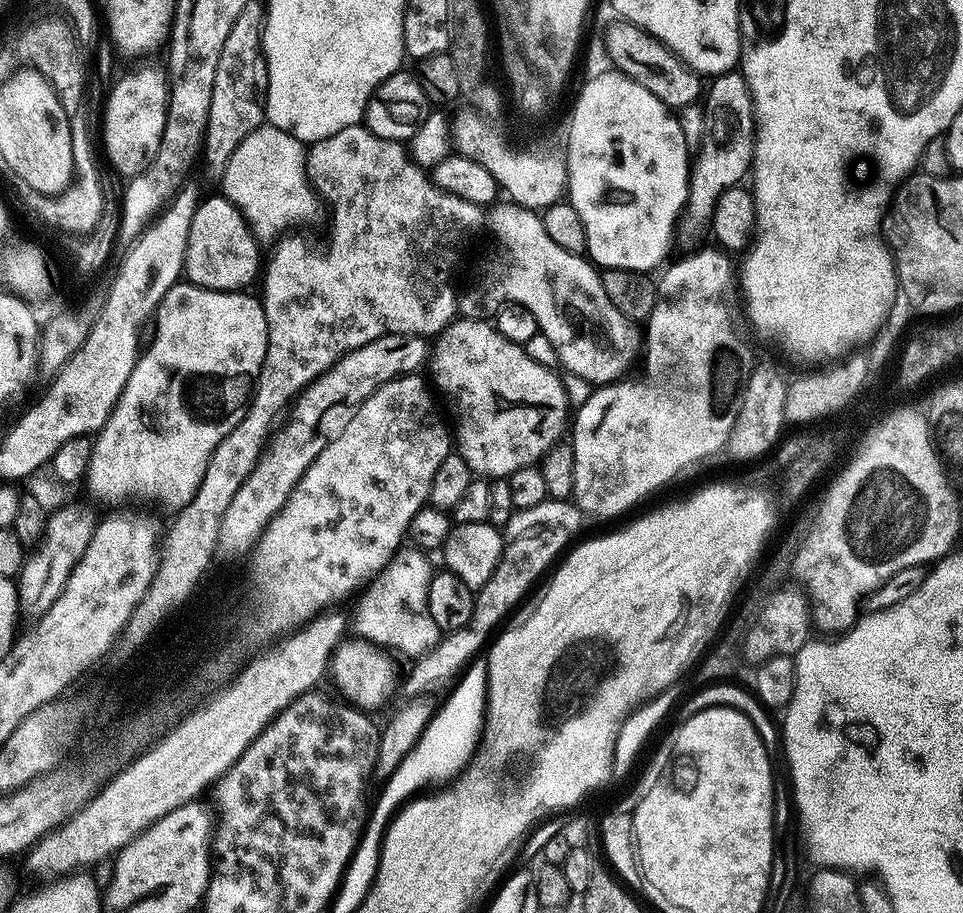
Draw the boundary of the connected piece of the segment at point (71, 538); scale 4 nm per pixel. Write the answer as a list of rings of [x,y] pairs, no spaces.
[[[60,508],[49,515],[48,525],[39,541],[36,553],[29,555],[24,561],[24,569],[18,577],[20,594],[20,610],[25,617],[39,618],[62,594],[74,566],[82,558],[86,546],[92,537],[93,520],[86,518],[74,508]]]

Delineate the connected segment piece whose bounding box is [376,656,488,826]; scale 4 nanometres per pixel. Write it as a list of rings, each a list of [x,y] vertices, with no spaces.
[[[475,657],[469,666],[464,670],[459,677],[460,682],[451,692],[448,700],[441,703],[435,715],[425,728],[421,738],[415,745],[413,751],[407,755],[405,760],[399,764],[396,771],[393,772],[384,783],[384,790],[380,794],[380,805],[377,806],[376,812],[380,815],[381,825],[391,823],[393,816],[397,810],[414,795],[417,795],[418,790],[430,786],[432,784],[441,784],[451,781],[463,771],[465,765],[471,760],[473,753],[476,751],[476,746],[479,743],[480,734],[483,731],[484,711],[487,708],[488,694],[488,661],[485,657]]]

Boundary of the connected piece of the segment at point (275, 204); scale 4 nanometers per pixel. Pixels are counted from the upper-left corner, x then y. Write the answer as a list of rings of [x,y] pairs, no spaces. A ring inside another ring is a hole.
[[[271,126],[254,130],[240,145],[231,149],[228,161],[222,164],[223,195],[247,220],[257,241],[272,236],[282,223],[296,220],[312,210],[312,196],[308,185],[306,148],[301,141]]]

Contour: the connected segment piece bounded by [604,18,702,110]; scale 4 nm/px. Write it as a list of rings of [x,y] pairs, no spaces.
[[[623,18],[613,19],[613,24],[604,32],[604,52],[612,59],[611,67],[617,72],[624,72],[630,78],[634,78],[634,82],[638,82],[642,86],[646,86],[646,90],[650,90],[650,94],[654,94],[654,98],[658,98],[668,108],[679,110],[687,106],[687,104],[695,104],[702,96],[701,77],[693,72],[684,61],[678,59],[673,52],[658,38],[654,38],[645,30],[640,28],[634,22]]]

